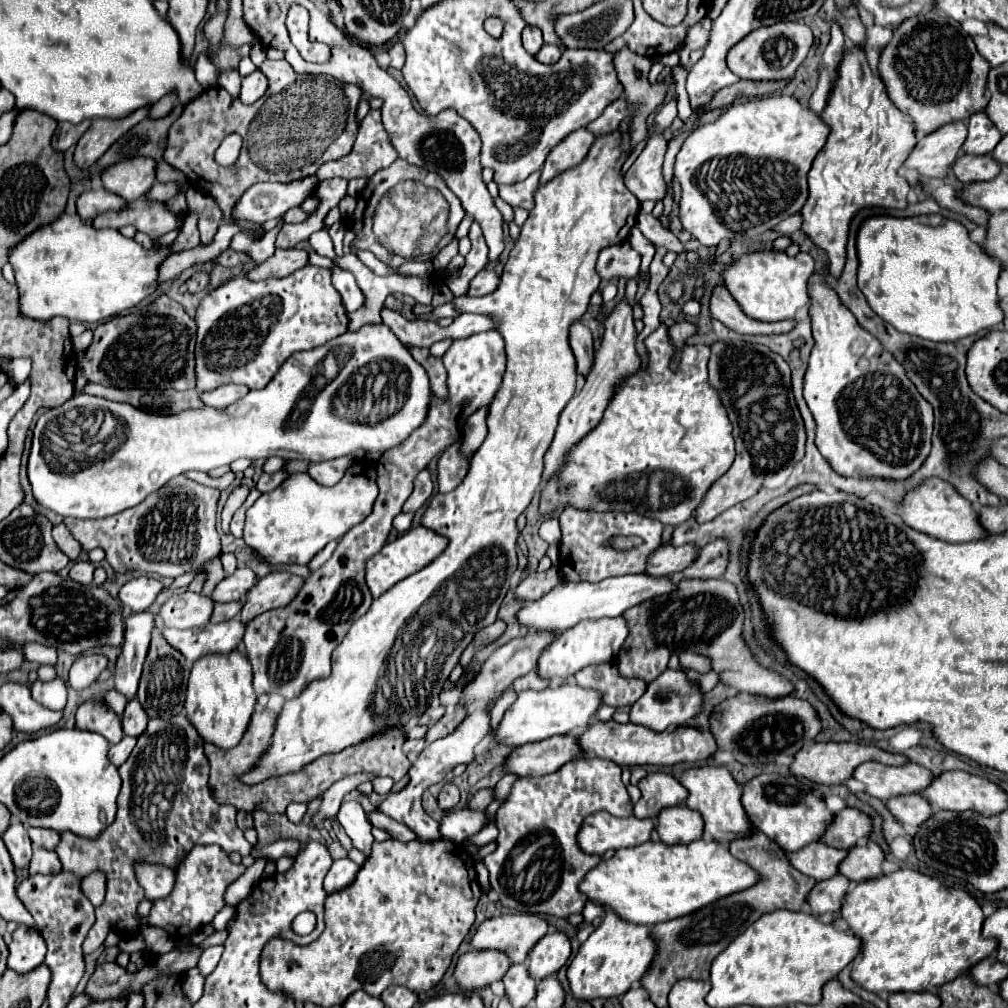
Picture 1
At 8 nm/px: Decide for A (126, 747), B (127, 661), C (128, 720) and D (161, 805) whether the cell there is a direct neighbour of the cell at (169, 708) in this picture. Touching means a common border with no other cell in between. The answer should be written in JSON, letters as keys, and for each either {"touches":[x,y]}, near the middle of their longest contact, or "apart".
{"A":"apart","B":{"touches":[144,660]},"C":{"touches":[142,707]},"D":{"touches":[176,715]}}

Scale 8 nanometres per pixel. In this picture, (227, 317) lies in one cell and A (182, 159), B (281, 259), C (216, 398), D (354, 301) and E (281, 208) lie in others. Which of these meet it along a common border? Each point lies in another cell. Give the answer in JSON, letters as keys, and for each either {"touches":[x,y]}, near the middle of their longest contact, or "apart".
{"A":"apart","B":{"touches":[273,277]},"C":{"touches":[227,384]},"D":{"touches":[338,292]},"E":"apart"}

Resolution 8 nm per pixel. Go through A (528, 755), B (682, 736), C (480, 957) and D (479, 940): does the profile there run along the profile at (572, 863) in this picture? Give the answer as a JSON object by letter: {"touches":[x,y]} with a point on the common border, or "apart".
{"A":{"touches":[550,772]},"B":{"touches":[605,759]},"C":"apart","D":{"touches":[529,913]}}

